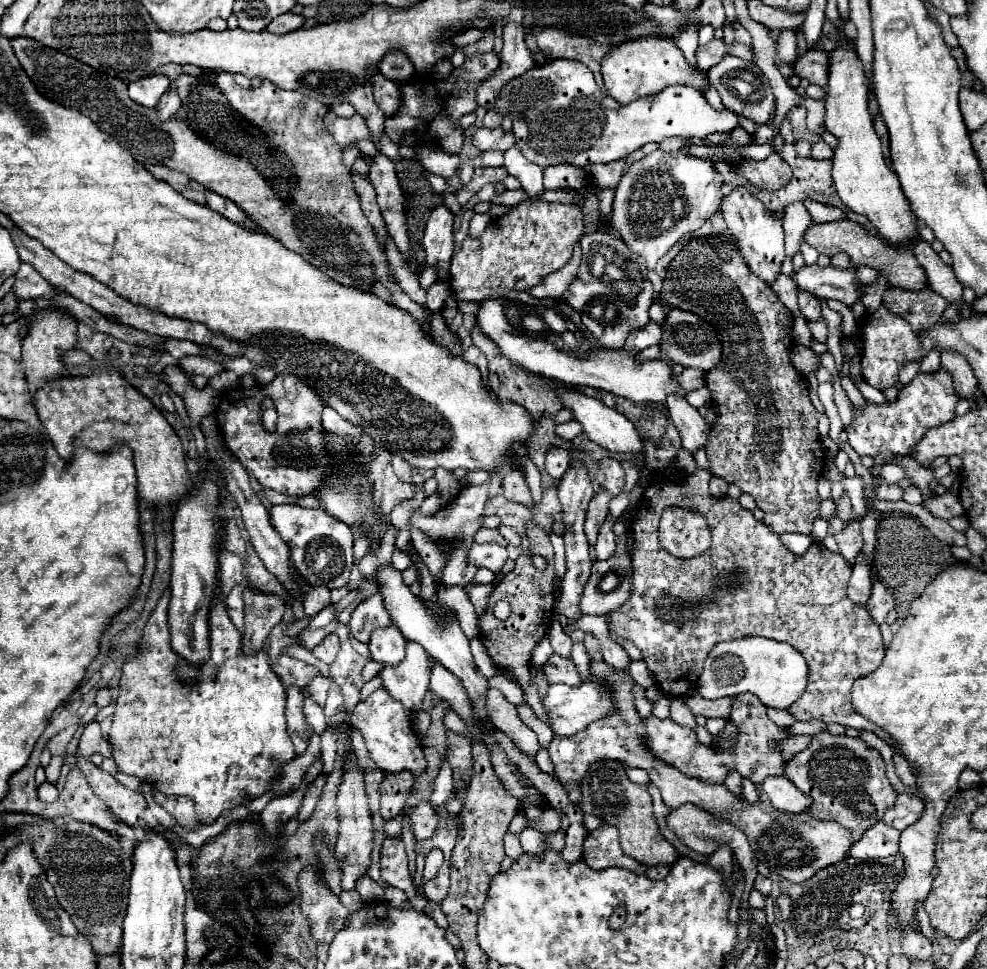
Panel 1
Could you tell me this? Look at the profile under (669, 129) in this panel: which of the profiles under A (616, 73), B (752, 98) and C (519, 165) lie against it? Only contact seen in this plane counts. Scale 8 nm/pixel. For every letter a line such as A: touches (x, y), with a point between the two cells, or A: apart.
A: touches (657, 93)
B: touches (732, 111)
C: touches (527, 158)

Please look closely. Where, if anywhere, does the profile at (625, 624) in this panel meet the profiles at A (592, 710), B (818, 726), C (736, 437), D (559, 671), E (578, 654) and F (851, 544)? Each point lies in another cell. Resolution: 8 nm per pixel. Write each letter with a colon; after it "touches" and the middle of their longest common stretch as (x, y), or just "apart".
A: apart
B: touches (814, 719)
C: touches (769, 528)
D: apart
E: apart
F: touches (844, 559)

